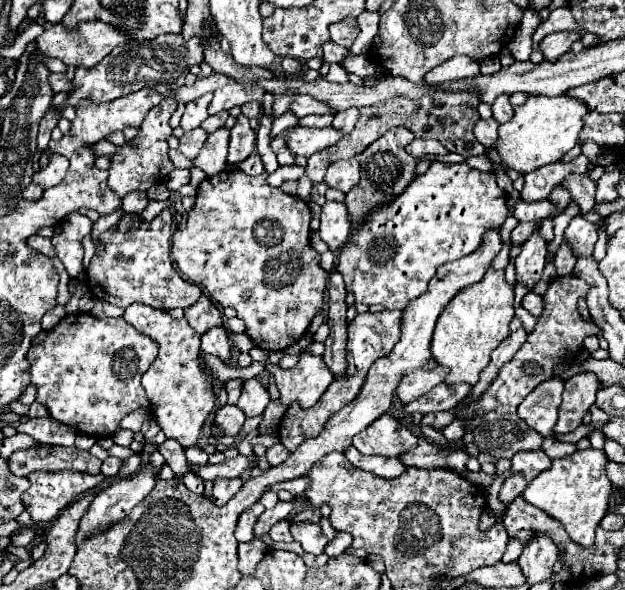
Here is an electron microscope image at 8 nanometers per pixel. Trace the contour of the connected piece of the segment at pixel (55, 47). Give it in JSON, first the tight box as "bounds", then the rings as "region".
{"bounds":[36,21,126,69],"region":[[[86,21],[84,25],[80,25],[80,33],[68,33],[64,29],[64,25],[54,25],[50,29],[46,29],[38,39],[36,39],[36,49],[40,53],[44,53],[46,57],[56,57],[60,61],[64,61],[64,65],[74,65],[74,67],[84,67],[84,69],[92,69],[96,67],[114,47],[124,45],[126,37],[122,33],[116,33],[116,29],[112,29],[112,25],[104,25],[102,21]]]}

